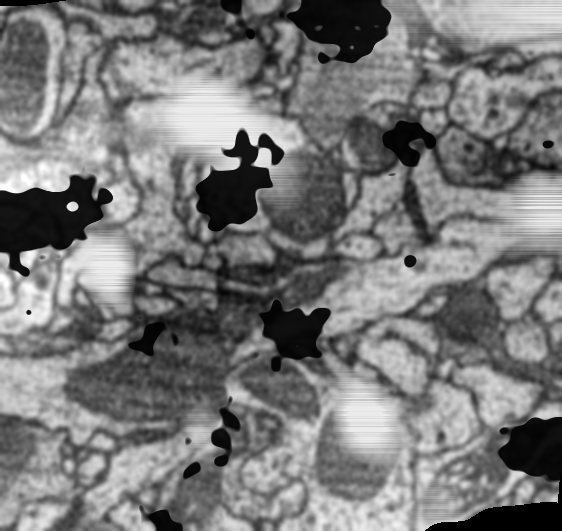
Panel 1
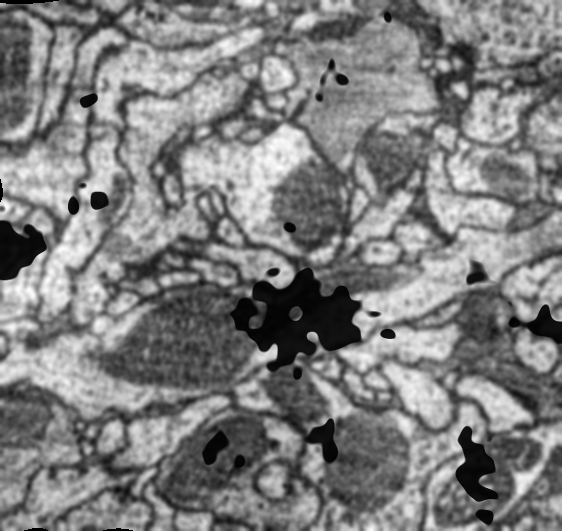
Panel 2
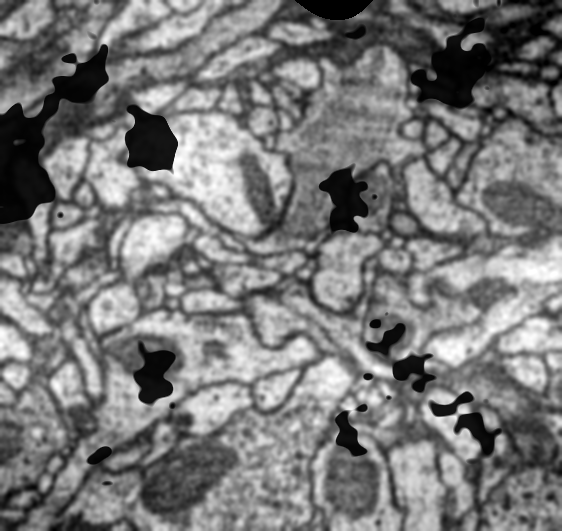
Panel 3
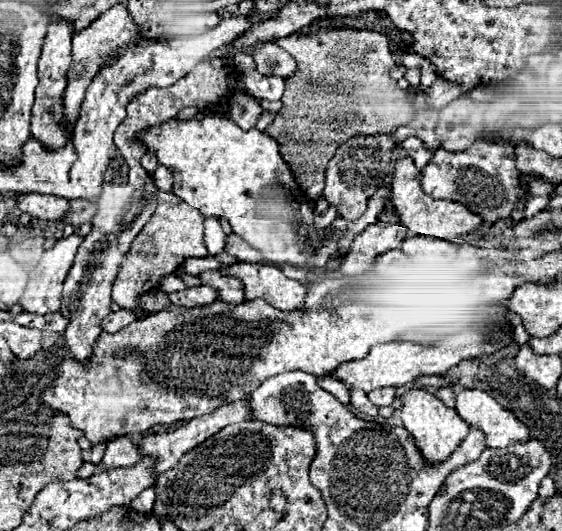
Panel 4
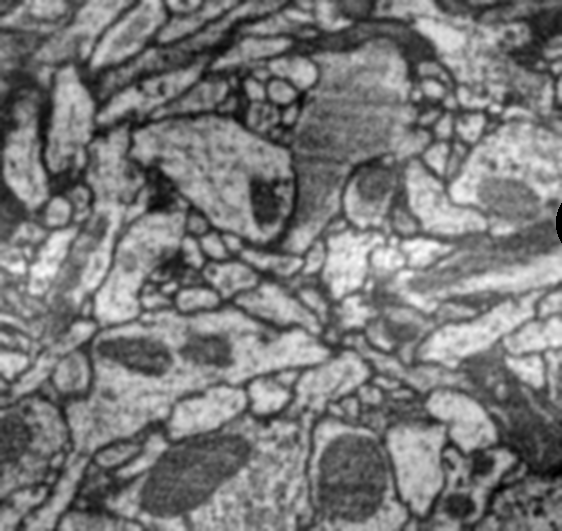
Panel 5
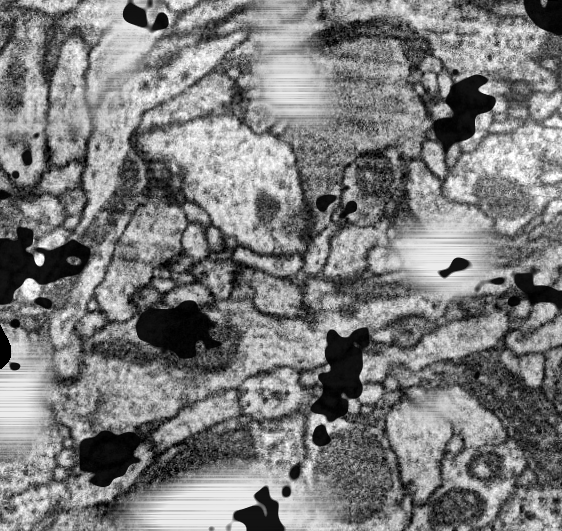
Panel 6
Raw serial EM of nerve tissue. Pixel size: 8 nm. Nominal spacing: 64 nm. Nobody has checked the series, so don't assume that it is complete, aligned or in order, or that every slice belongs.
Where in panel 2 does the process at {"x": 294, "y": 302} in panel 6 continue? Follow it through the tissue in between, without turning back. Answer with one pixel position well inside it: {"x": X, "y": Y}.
{"x": 256, "y": 264}

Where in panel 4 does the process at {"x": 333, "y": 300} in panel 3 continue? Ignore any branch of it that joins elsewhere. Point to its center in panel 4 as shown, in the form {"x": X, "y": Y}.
{"x": 375, "y": 241}

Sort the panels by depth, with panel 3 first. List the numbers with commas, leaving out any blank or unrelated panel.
3, 5, 6, 4, 2, 1

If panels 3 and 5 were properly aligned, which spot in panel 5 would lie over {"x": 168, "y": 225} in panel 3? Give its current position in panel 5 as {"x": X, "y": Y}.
{"x": 168, "y": 225}

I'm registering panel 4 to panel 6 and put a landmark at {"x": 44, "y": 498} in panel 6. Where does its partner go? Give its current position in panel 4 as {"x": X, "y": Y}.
{"x": 61, "y": 501}

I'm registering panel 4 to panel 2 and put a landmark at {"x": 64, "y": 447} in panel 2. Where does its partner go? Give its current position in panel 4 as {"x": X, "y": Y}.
{"x": 69, "y": 461}

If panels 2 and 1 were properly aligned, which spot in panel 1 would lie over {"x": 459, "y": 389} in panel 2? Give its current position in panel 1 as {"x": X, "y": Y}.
{"x": 447, "y": 381}

